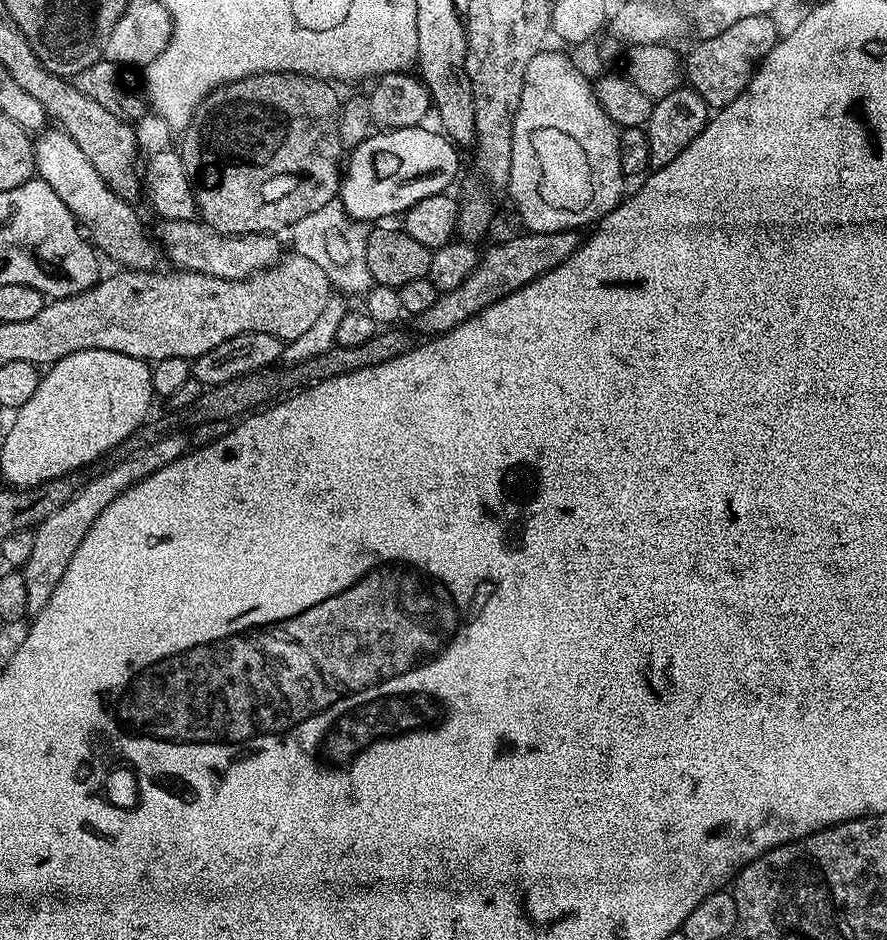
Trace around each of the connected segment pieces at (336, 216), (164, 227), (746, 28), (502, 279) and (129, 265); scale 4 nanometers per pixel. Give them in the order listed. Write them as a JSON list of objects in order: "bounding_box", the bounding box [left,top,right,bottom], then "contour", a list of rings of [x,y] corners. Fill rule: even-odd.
[{"bounding_box":[290,202,374,296],"contour":[[[330,202],[322,206],[321,210],[300,219],[290,230],[293,251],[317,263],[326,274],[329,285],[346,296],[365,295],[374,283],[369,267],[366,266],[368,232],[356,232],[355,227],[357,225],[352,217],[345,214],[344,208],[339,203]]]},{"bounding_box":[158,219,282,280],"contour":[[[199,219],[165,220],[159,225],[158,240],[163,251],[173,260],[177,269],[198,274],[210,274],[214,278],[244,280],[255,272],[271,268],[282,255],[280,244],[275,235],[255,232],[245,236],[223,236],[210,225]]]},{"bounding_box":[686,16,778,110],"contour":[[[772,16],[742,18],[742,22],[722,30],[722,34],[700,40],[697,48],[686,56],[687,83],[705,100],[709,109],[719,110],[730,106],[730,102],[734,102],[734,98],[746,90],[752,75],[776,44],[778,31],[774,21]]]},{"bounding_box":[414,231,582,338],"contour":[[[579,231],[566,232],[529,232],[524,236],[512,236],[505,244],[496,244],[488,253],[481,255],[476,262],[476,268],[456,289],[449,292],[441,292],[437,295],[434,306],[430,310],[422,310],[414,318],[416,328],[421,332],[421,337],[431,338],[441,336],[443,332],[449,332],[458,327],[462,322],[474,318],[486,306],[494,306],[506,294],[514,294],[514,290],[522,290],[530,282],[534,282],[542,274],[554,270],[570,254],[574,254],[582,243]]]},{"bounding_box":[35,126,162,272],"contour":[[[59,126],[49,127],[35,137],[36,171],[35,175],[48,183],[50,190],[66,202],[70,214],[86,229],[93,245],[101,253],[124,270],[146,272],[157,267],[162,260],[162,248],[150,233],[144,229],[138,213],[132,209],[133,205],[123,200],[114,190],[110,190],[108,183],[94,170],[90,158],[82,154],[78,142],[70,138],[70,134]]]}]

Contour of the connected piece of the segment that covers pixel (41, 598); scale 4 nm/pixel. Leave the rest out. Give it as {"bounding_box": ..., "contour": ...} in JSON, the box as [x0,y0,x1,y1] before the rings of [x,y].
{"bounding_box":[22,435,185,613],"contour":[[[174,435],[163,438],[162,441],[141,452],[127,453],[122,458],[125,460],[118,461],[113,468],[106,469],[101,476],[94,477],[89,484],[82,485],[80,489],[77,487],[60,508],[54,510],[35,526],[34,551],[30,553],[30,558],[22,569],[26,582],[26,602],[29,613],[41,612],[46,606],[46,602],[50,602],[50,594],[54,594],[62,574],[66,574],[66,566],[70,566],[70,558],[74,558],[74,550],[78,550],[82,538],[86,538],[86,534],[90,530],[90,526],[94,526],[98,514],[102,514],[102,510],[106,510],[106,506],[110,506],[110,502],[114,502],[114,498],[118,498],[118,494],[122,494],[130,486],[142,482],[142,478],[162,470],[162,466],[174,462],[179,456],[183,456],[185,451],[185,437]]]}

